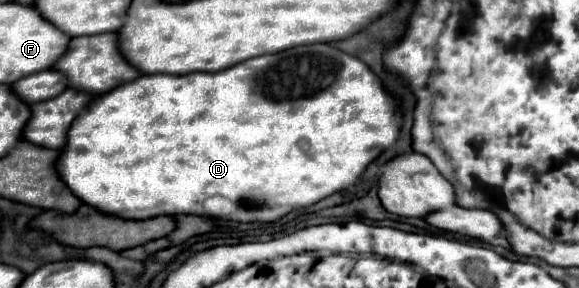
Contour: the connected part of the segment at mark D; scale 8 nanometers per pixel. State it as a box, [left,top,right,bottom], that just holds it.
[57,43,401,221]

